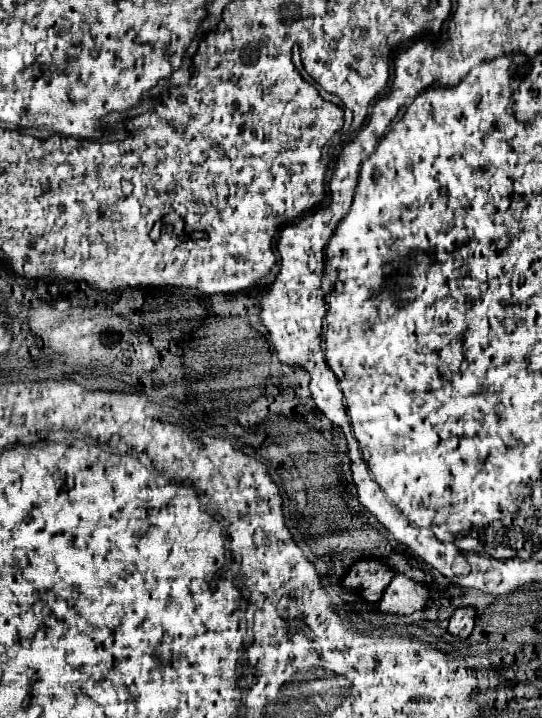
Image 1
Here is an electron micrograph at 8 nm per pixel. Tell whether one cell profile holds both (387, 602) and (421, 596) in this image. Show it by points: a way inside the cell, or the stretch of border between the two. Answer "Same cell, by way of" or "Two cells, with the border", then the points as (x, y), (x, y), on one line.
Same cell, by way of (404, 603)

